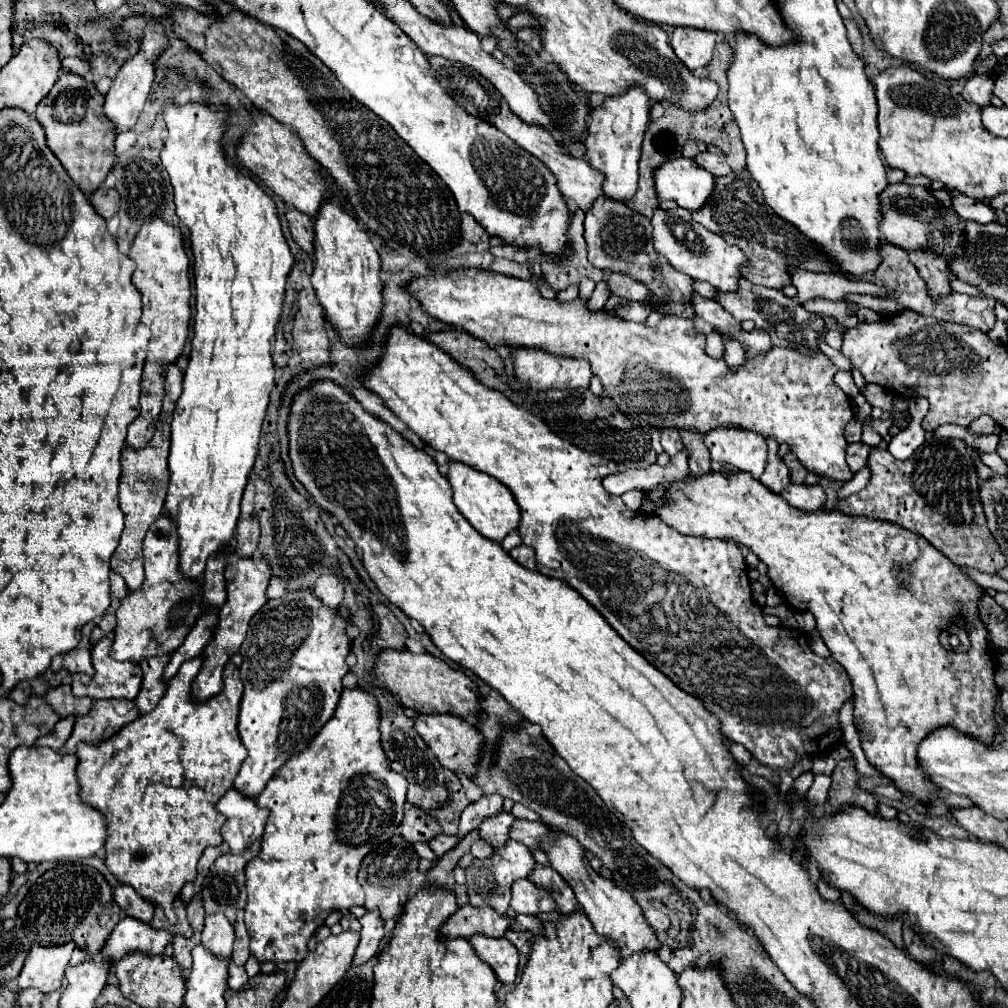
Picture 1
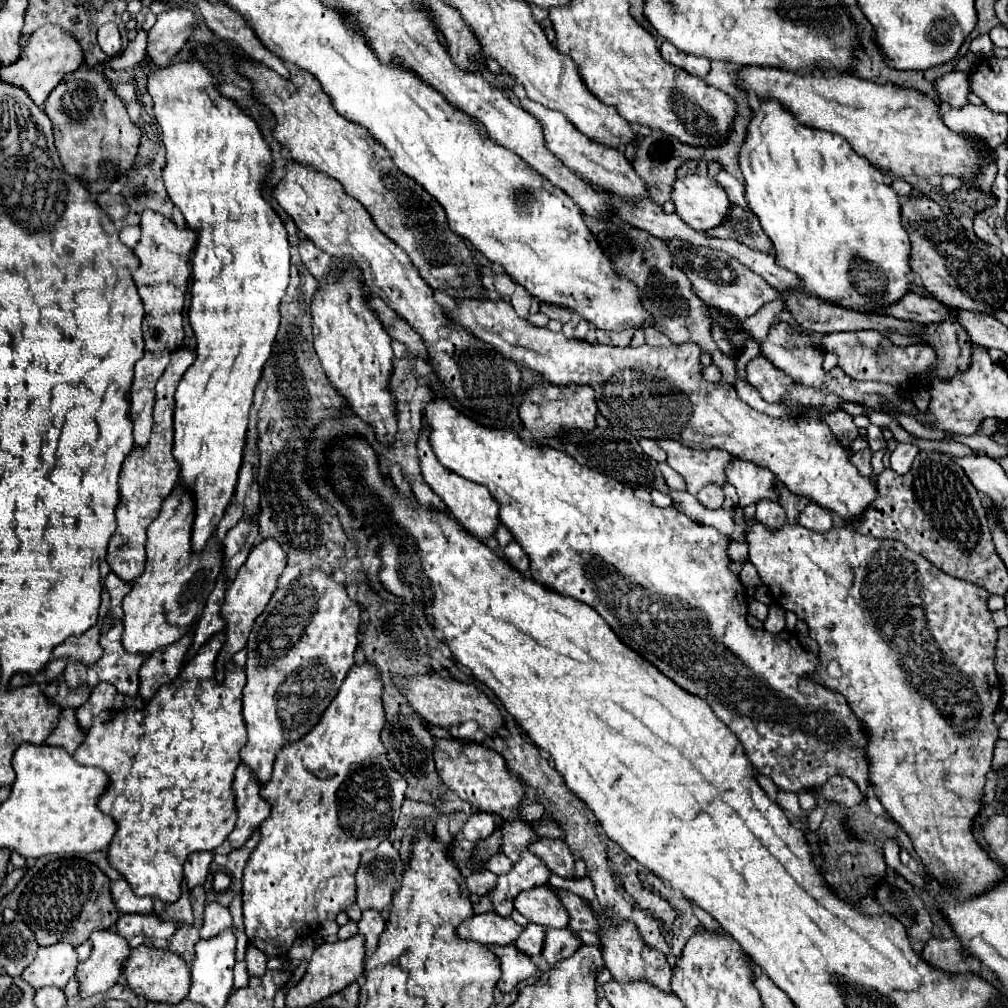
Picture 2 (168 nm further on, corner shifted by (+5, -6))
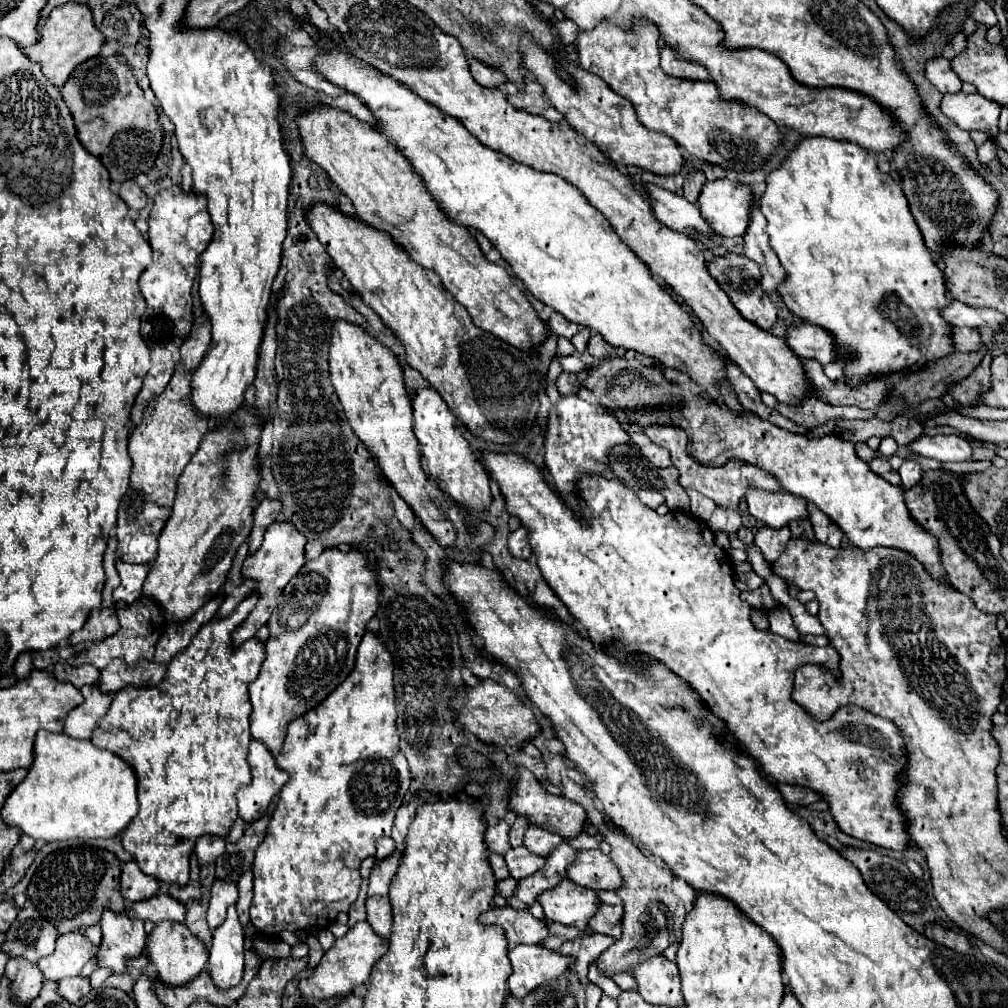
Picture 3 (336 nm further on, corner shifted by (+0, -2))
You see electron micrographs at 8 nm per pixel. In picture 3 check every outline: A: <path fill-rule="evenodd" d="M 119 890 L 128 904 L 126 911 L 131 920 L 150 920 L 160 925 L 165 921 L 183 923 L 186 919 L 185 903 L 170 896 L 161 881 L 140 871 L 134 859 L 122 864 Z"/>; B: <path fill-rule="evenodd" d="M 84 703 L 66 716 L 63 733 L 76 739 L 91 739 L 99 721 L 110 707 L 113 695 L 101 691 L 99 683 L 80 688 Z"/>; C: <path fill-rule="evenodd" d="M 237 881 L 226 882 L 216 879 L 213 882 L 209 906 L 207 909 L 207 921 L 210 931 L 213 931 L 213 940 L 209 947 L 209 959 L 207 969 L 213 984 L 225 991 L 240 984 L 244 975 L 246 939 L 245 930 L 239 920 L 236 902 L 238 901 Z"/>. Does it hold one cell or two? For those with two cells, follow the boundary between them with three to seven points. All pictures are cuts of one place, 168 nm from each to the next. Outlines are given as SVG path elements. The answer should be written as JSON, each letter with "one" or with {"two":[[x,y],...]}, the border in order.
{"A":{"two":[[163,887],[150,897],[128,904]]},"B":"one","C":{"two":[[234,905],[232,904],[226,910],[223,921],[213,931]]}}

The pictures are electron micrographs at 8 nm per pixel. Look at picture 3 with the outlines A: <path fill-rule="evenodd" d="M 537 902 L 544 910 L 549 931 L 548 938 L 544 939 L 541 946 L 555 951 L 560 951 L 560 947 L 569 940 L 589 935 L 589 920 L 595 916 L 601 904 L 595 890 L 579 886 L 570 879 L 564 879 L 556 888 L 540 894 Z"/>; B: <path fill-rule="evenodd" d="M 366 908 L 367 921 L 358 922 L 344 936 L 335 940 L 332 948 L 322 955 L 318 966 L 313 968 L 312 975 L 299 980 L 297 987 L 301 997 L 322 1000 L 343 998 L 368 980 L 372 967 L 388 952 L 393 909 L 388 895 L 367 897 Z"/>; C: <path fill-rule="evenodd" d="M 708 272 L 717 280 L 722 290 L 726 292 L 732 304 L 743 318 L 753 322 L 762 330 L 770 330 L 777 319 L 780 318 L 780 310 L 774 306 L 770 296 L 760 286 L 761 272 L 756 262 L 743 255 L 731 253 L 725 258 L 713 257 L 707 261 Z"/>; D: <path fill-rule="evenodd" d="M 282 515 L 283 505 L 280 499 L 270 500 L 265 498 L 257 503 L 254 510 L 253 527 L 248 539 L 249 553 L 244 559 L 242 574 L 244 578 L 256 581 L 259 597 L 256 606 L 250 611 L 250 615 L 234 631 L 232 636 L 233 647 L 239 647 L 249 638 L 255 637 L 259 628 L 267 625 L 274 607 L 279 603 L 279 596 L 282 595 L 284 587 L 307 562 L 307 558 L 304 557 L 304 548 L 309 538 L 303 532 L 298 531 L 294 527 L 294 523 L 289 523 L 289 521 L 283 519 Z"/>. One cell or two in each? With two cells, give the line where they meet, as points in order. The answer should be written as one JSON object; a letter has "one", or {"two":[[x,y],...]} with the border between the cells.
{"A":{"two":[[548,922],[556,921],[587,930]]},"B":{"two":[[367,920],[377,934],[388,939]]},"C":"one","D":{"two":[[282,518],[275,520],[266,529],[259,546],[249,553]]}}

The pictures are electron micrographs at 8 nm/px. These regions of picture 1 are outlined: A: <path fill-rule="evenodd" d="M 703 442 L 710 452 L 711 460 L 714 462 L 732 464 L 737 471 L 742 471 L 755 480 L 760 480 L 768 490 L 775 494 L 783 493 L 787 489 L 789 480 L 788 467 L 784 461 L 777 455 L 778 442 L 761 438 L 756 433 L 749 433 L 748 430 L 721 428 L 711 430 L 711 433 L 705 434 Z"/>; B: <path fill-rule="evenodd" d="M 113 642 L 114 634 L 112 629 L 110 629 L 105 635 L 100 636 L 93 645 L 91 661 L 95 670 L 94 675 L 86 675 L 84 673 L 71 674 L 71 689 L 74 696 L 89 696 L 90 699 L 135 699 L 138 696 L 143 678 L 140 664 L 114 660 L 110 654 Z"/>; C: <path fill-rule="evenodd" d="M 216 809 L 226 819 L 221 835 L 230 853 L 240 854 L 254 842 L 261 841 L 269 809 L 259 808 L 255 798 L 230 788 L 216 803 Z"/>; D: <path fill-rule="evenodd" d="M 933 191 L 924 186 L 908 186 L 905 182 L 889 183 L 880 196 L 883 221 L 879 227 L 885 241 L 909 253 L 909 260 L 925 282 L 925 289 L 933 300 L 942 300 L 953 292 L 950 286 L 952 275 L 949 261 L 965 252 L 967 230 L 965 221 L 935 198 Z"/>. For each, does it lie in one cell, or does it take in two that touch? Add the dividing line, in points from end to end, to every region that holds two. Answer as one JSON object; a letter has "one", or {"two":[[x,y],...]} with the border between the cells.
{"A":{"two":[[768,440],[766,442],[766,464],[759,475],[759,479]]},"B":"one","C":"one","D":{"two":[[909,253],[933,252],[948,261]]}}

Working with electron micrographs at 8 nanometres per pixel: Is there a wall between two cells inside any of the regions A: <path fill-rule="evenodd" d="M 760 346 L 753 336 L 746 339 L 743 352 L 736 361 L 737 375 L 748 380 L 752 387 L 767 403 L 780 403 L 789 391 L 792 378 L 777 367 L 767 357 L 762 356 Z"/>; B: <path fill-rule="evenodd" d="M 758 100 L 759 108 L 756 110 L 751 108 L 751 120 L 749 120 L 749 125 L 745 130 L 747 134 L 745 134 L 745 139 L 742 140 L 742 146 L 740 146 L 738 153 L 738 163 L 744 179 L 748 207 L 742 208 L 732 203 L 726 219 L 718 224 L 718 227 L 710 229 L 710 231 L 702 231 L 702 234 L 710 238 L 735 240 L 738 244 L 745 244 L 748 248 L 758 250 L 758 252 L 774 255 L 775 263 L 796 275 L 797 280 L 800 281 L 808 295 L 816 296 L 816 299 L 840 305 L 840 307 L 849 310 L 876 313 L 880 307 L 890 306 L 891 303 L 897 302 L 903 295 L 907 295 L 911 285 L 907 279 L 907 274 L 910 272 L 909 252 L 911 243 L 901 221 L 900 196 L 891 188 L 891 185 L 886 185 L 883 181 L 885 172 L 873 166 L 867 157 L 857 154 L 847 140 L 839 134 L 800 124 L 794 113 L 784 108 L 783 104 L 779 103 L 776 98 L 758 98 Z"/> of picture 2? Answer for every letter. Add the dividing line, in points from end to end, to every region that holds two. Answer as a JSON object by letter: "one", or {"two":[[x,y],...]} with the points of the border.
{"A":{"two":[[760,355],[756,355],[746,364],[744,368],[746,379]]},"B":{"two":[[747,207],[753,212],[770,239],[774,254]]}}

